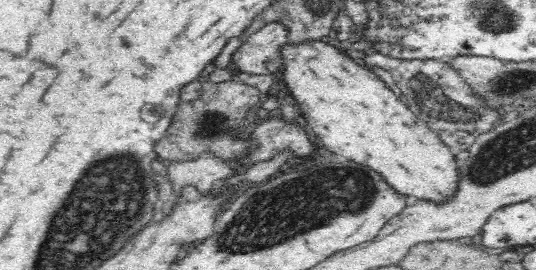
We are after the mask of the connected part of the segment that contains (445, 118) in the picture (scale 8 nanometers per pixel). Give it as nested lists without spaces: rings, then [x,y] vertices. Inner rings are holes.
[[[372,52],[362,55],[362,62],[370,72],[376,68],[390,72],[395,83],[404,91],[403,99],[407,107],[440,135],[454,156],[461,151],[469,152],[476,137],[498,124],[503,114],[499,110],[486,110],[483,102],[471,94],[469,86],[447,65],[446,60],[400,60]]]

